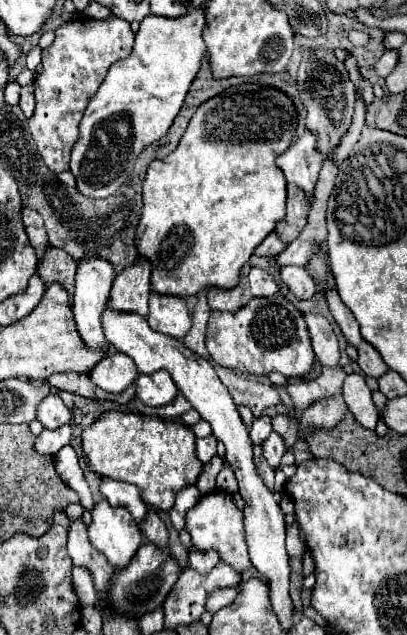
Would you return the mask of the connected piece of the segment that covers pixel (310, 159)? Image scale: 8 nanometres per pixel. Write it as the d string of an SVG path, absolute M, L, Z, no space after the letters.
M306 131L276 159L276 165L282 169L286 181L302 187L306 195L310 195L310 191L314 189L318 173L322 169L322 155L314 149L314 145L314 133Z

